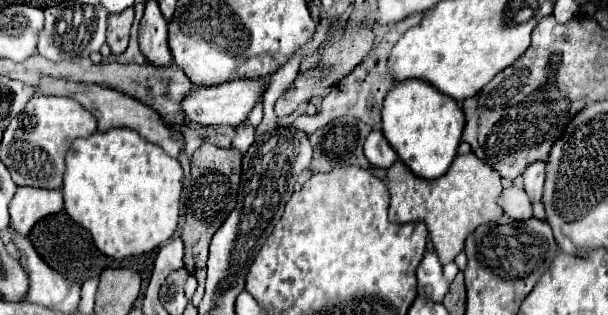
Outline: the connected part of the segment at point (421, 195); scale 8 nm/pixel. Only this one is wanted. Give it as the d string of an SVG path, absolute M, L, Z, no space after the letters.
M474 153L458 155L448 173L436 181L418 179L402 161L398 161L398 165L388 169L386 185L390 191L388 219L392 223L426 223L429 238L442 265L454 261L454 257L464 249L466 237L476 227L498 221L504 215L502 207L498 205L498 197L502 193L500 175L490 165L484 165L484 161L480 161Z

